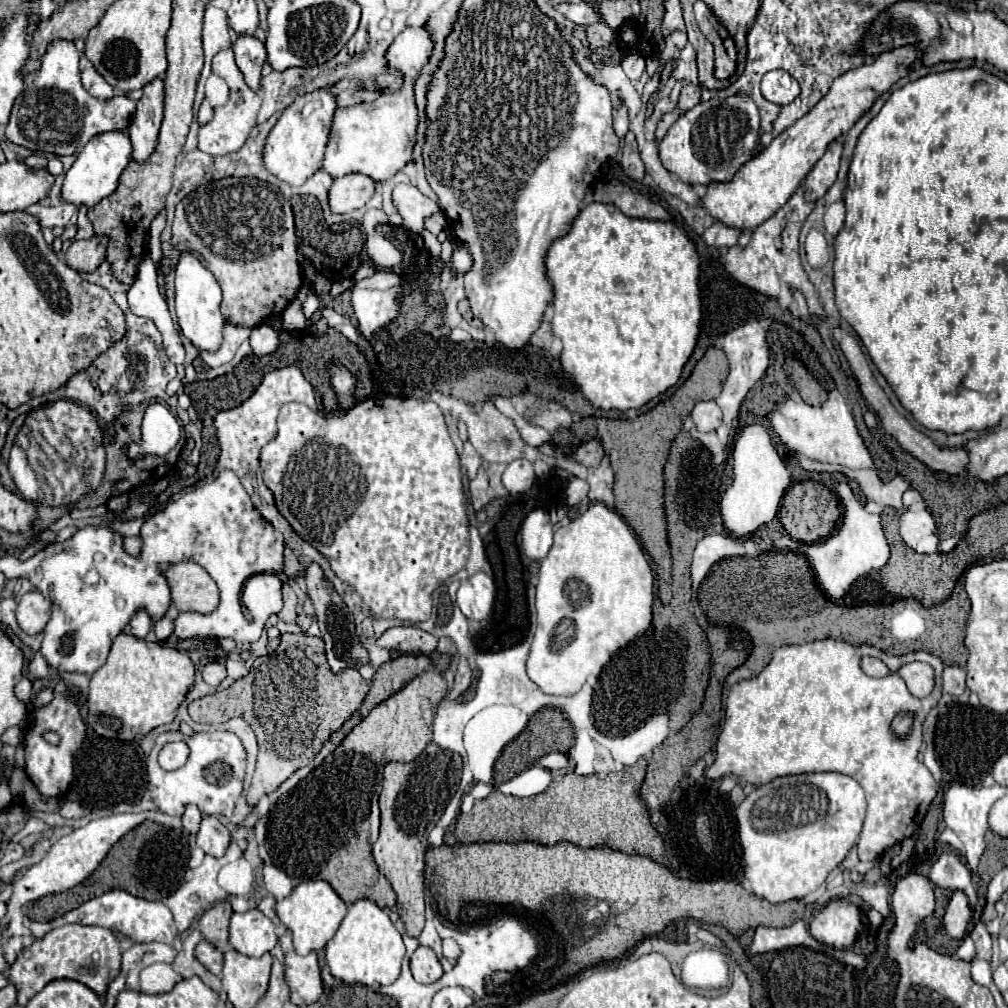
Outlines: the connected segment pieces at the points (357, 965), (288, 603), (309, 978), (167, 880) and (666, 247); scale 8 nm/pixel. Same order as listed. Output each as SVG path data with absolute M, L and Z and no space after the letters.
M356 900L348 906L338 932L324 950L326 964L336 980L342 980L346 984L364 984L368 988L392 984L400 976L402 958L406 954L402 936L394 928L392 920L372 900Z
M282 584L282 600L284 600L284 606L278 612L278 618L284 622L294 622L296 620L296 594L288 584Z
M286 930L280 936L280 946L284 950L284 978L290 988L290 1002L298 1006L308 1006L320 1000L324 984L320 978L320 966L316 954L300 956L292 946L292 932Z
M146 820L110 848L108 856L88 876L86 882L82 882L62 894L50 894L50 896L44 896L44 898L28 904L26 916L30 920L48 922L48 920L54 920L54 918L70 912L74 906L80 906L82 902L90 900L92 896L100 896L112 888L124 888L126 892L146 898L146 900L164 900L172 890L172 880L174 880L174 890L184 880L184 872L188 868L188 858L190 858L188 836L182 830L172 830L172 828L166 828L156 822Z
M590 202L580 210L580 214L572 220L570 230L556 238L548 252L546 252L546 276L554 288L554 318L550 322L554 336L558 336L564 344L564 350L560 354L562 368L574 378L576 386L580 388L582 396L592 402L596 408L616 408L616 410L630 410L640 408L654 396L666 392L670 386L674 386L680 378L682 366L688 362L696 338L698 338L698 322L702 318L702 302L700 302L700 290L698 290L698 274L700 274L700 256L694 248L694 244L686 238L686 234L670 220L644 220L644 218L630 218L624 216L620 210L616 210L614 204L602 204L602 202Z

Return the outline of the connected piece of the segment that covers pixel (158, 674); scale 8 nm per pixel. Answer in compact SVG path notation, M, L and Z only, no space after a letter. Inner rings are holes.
M120 632L114 642L106 664L92 674L90 694L88 694L88 724L96 734L116 740L140 740L152 728L168 724L174 720L180 702L194 682L194 664L180 650L168 648L162 642L146 642L128 632Z

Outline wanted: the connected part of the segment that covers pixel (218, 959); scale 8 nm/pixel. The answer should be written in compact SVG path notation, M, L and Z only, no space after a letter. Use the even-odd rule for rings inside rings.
M200 940L198 942L198 946L196 946L196 958L212 974L220 976L220 972L222 972L222 952L216 950L214 946L210 946L210 942L206 942L206 940Z

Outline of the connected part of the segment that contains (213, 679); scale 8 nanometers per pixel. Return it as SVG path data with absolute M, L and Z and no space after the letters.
M208 662L202 668L202 678L210 684L210 686L218 686L224 678L226 678L226 668L222 662Z

